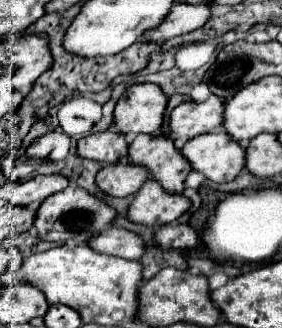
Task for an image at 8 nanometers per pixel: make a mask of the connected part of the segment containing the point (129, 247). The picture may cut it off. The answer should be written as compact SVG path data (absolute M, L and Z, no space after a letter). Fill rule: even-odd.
M110 226L106 232L96 236L88 244L98 252L106 252L126 260L140 260L142 254L146 252L146 242L142 240L140 234L118 226Z

